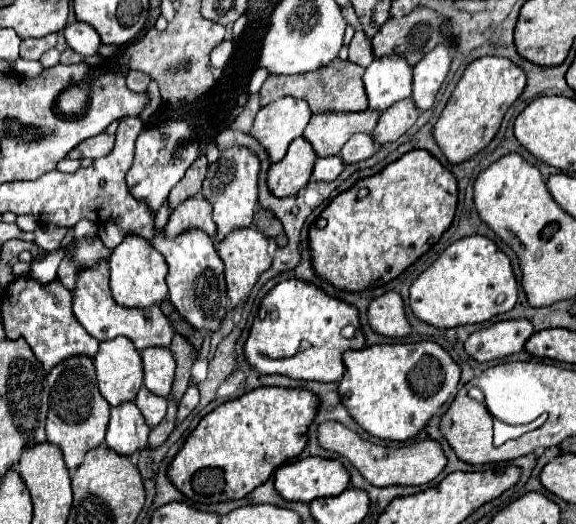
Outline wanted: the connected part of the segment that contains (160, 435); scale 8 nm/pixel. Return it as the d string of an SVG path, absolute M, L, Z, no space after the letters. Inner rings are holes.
M166 397L168 399L168 411L166 411L166 419L162 419L162 423L158 423L158 427L154 427L150 431L150 437L148 437L148 445L150 447L158 447L166 441L166 437L170 435L170 431L174 429L176 425L176 401L174 397Z

